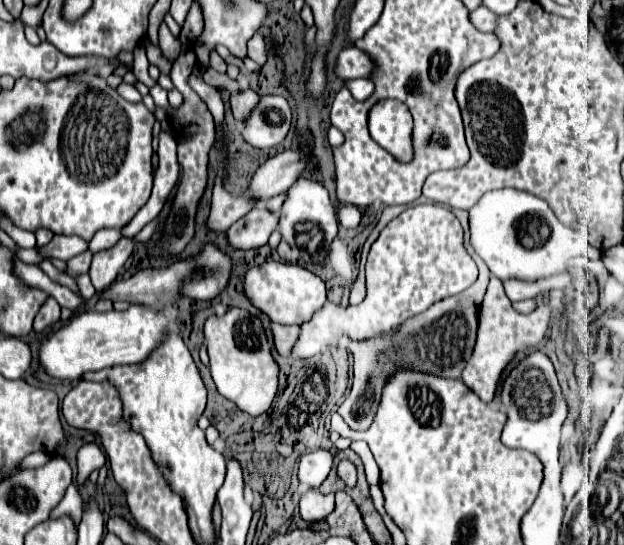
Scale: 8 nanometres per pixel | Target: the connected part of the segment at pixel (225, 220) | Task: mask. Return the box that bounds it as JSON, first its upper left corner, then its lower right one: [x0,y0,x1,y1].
[208,181,258,231]

